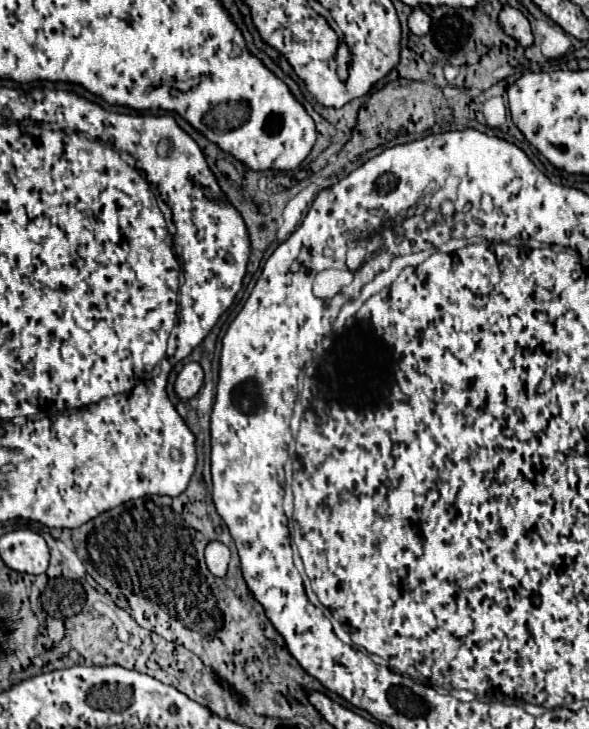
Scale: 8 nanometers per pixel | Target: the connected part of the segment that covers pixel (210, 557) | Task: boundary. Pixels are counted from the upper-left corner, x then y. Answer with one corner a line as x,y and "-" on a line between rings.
212,541
206,547
206,565
216,577
224,577
226,575
228,561
230,561
230,551
220,541

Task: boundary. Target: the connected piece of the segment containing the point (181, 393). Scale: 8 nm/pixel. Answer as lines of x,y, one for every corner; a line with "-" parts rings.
186,363
184,369
178,373
178,379
176,379
176,385
174,385
174,391
176,395
182,399
182,401
188,401
192,399
200,387
202,387
202,381
204,381
204,371
198,363

